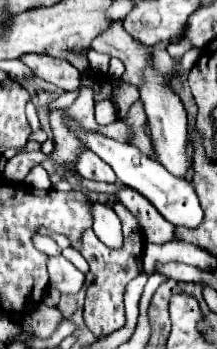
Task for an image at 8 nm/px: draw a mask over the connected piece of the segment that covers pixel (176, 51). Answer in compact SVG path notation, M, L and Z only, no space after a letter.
M180 39L180 41L174 41L174 43L170 43L168 47L166 47L166 51L174 57L174 59L180 59L182 55L184 55L184 51L186 49L194 49L194 45L192 45L192 41L188 41L188 39Z

